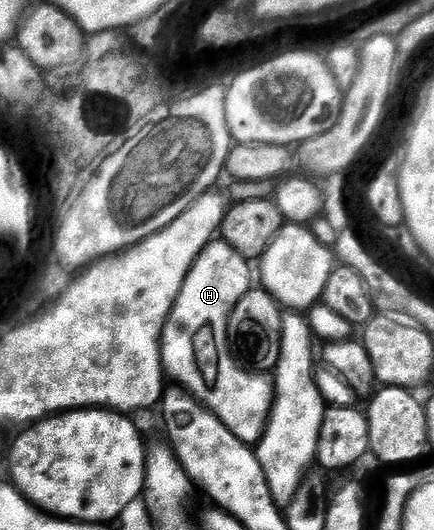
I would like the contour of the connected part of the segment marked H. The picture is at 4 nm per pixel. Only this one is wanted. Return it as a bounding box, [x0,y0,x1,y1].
[162,241,274,445]

